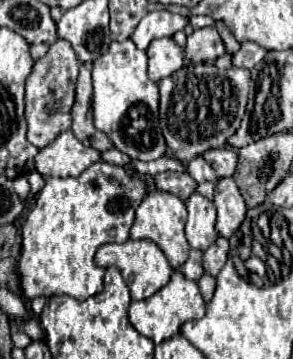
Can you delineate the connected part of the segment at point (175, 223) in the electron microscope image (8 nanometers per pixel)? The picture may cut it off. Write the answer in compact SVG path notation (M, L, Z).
M155 190L151 194L145 196L145 200L141 202L141 206L137 208L137 216L131 228L131 240L151 240L155 242L163 254L167 256L169 264L177 270L189 256L189 244L185 240L185 222L187 222L187 208L185 202L179 200L179 196L169 194L169 192L161 192Z

